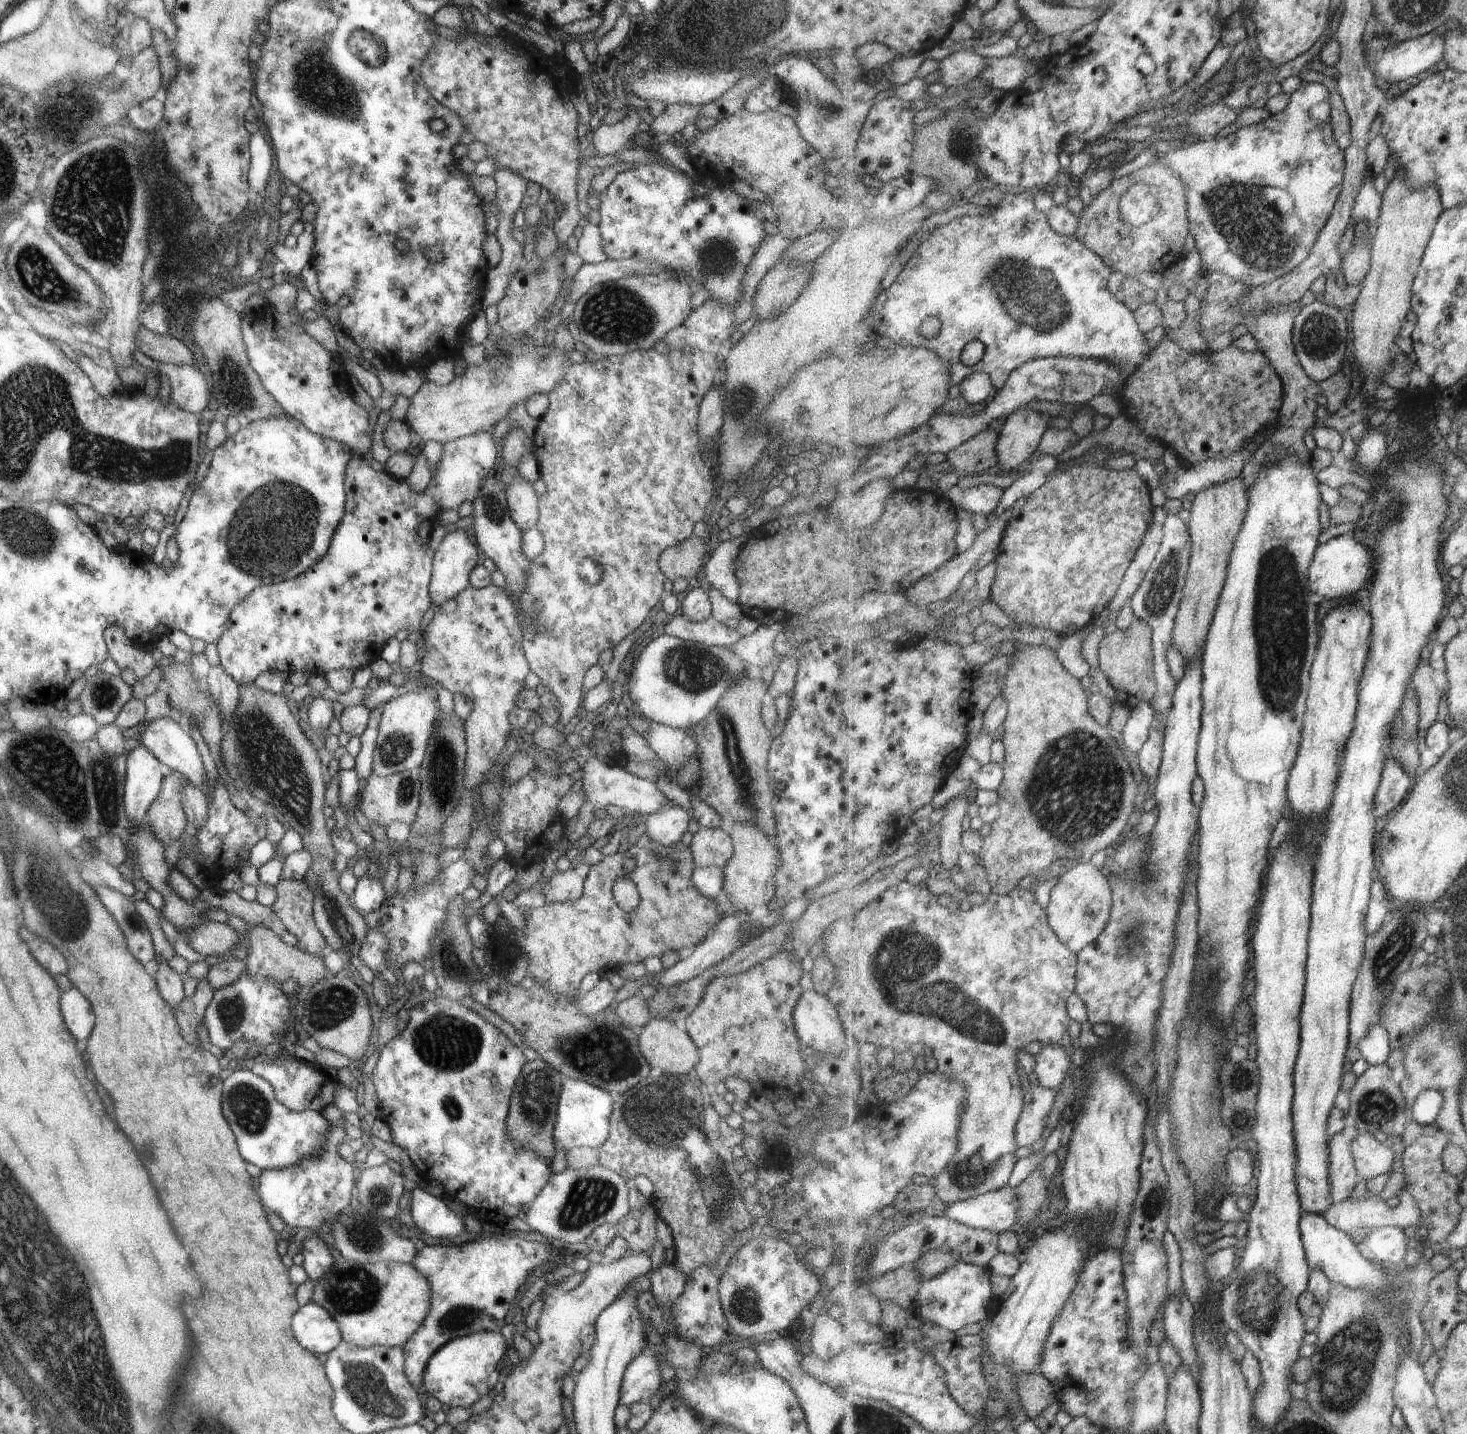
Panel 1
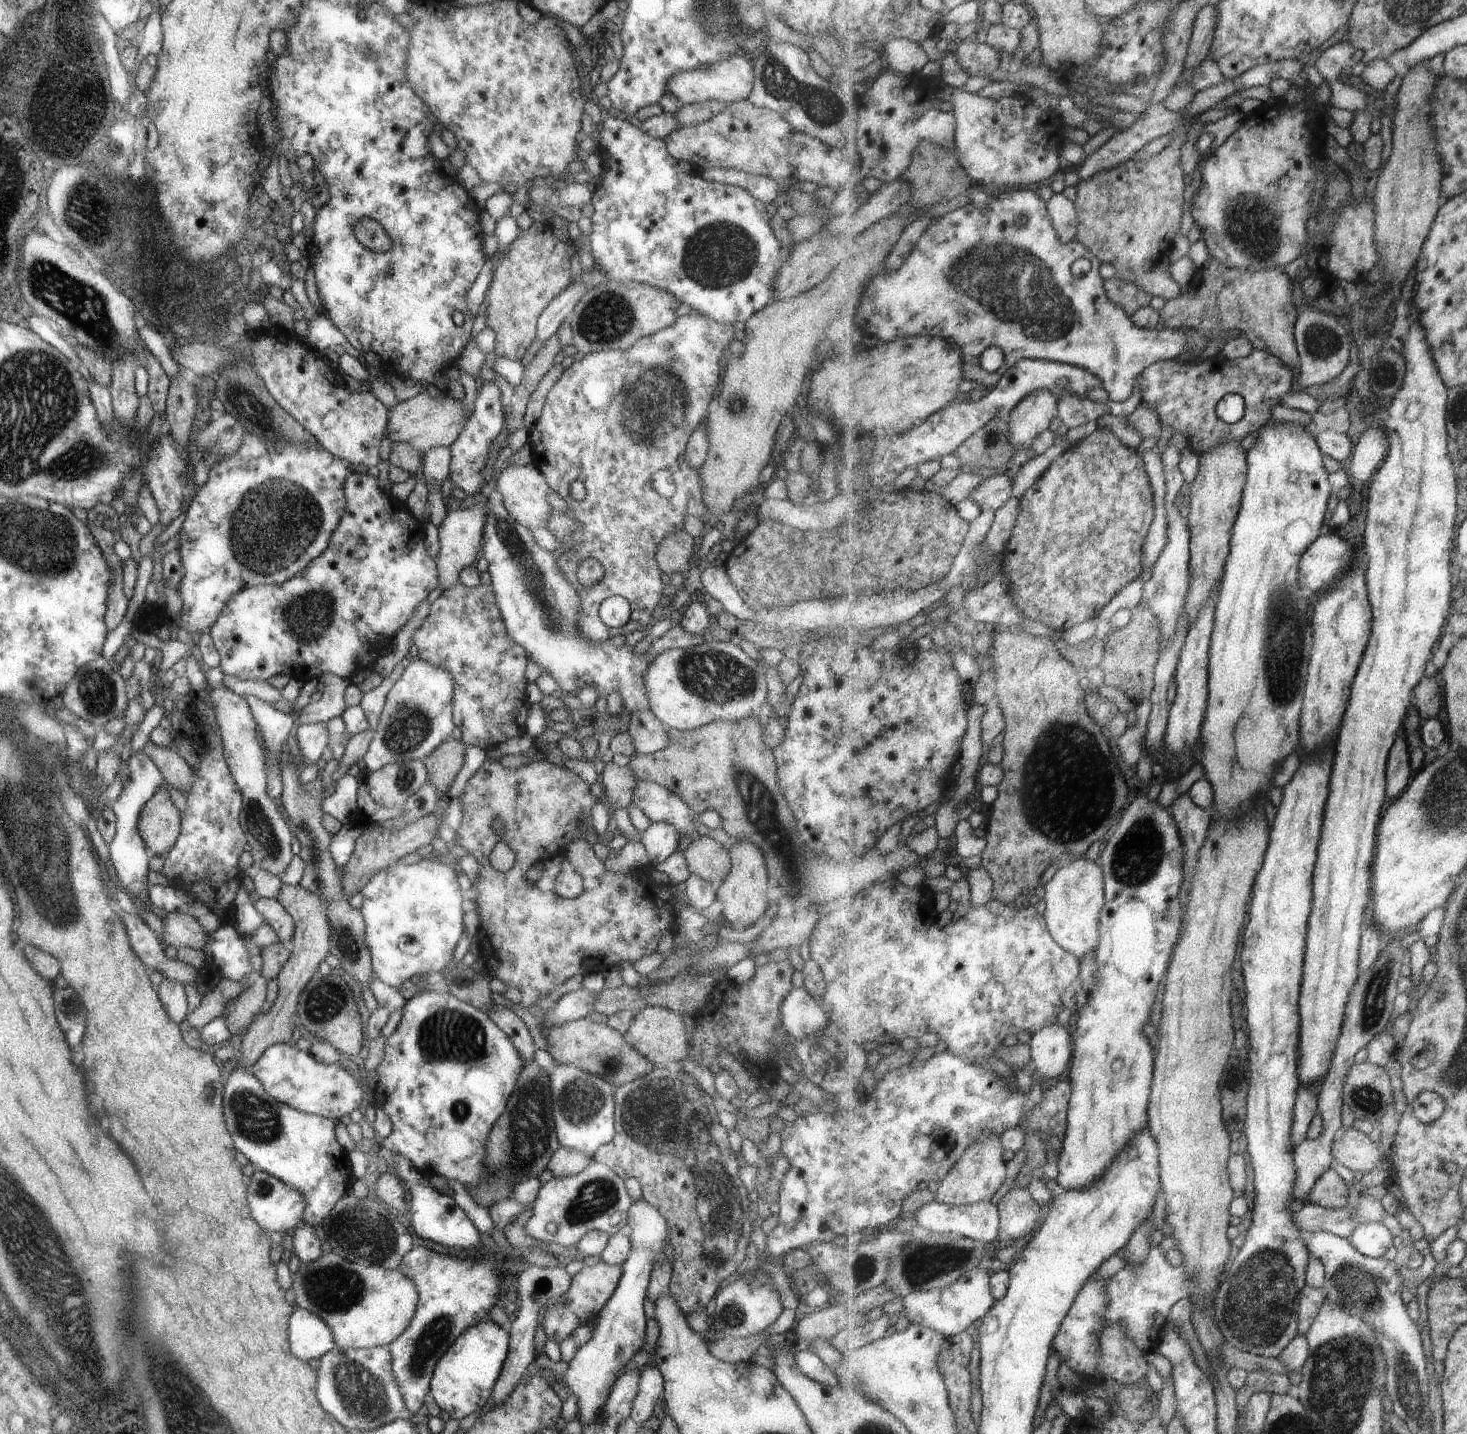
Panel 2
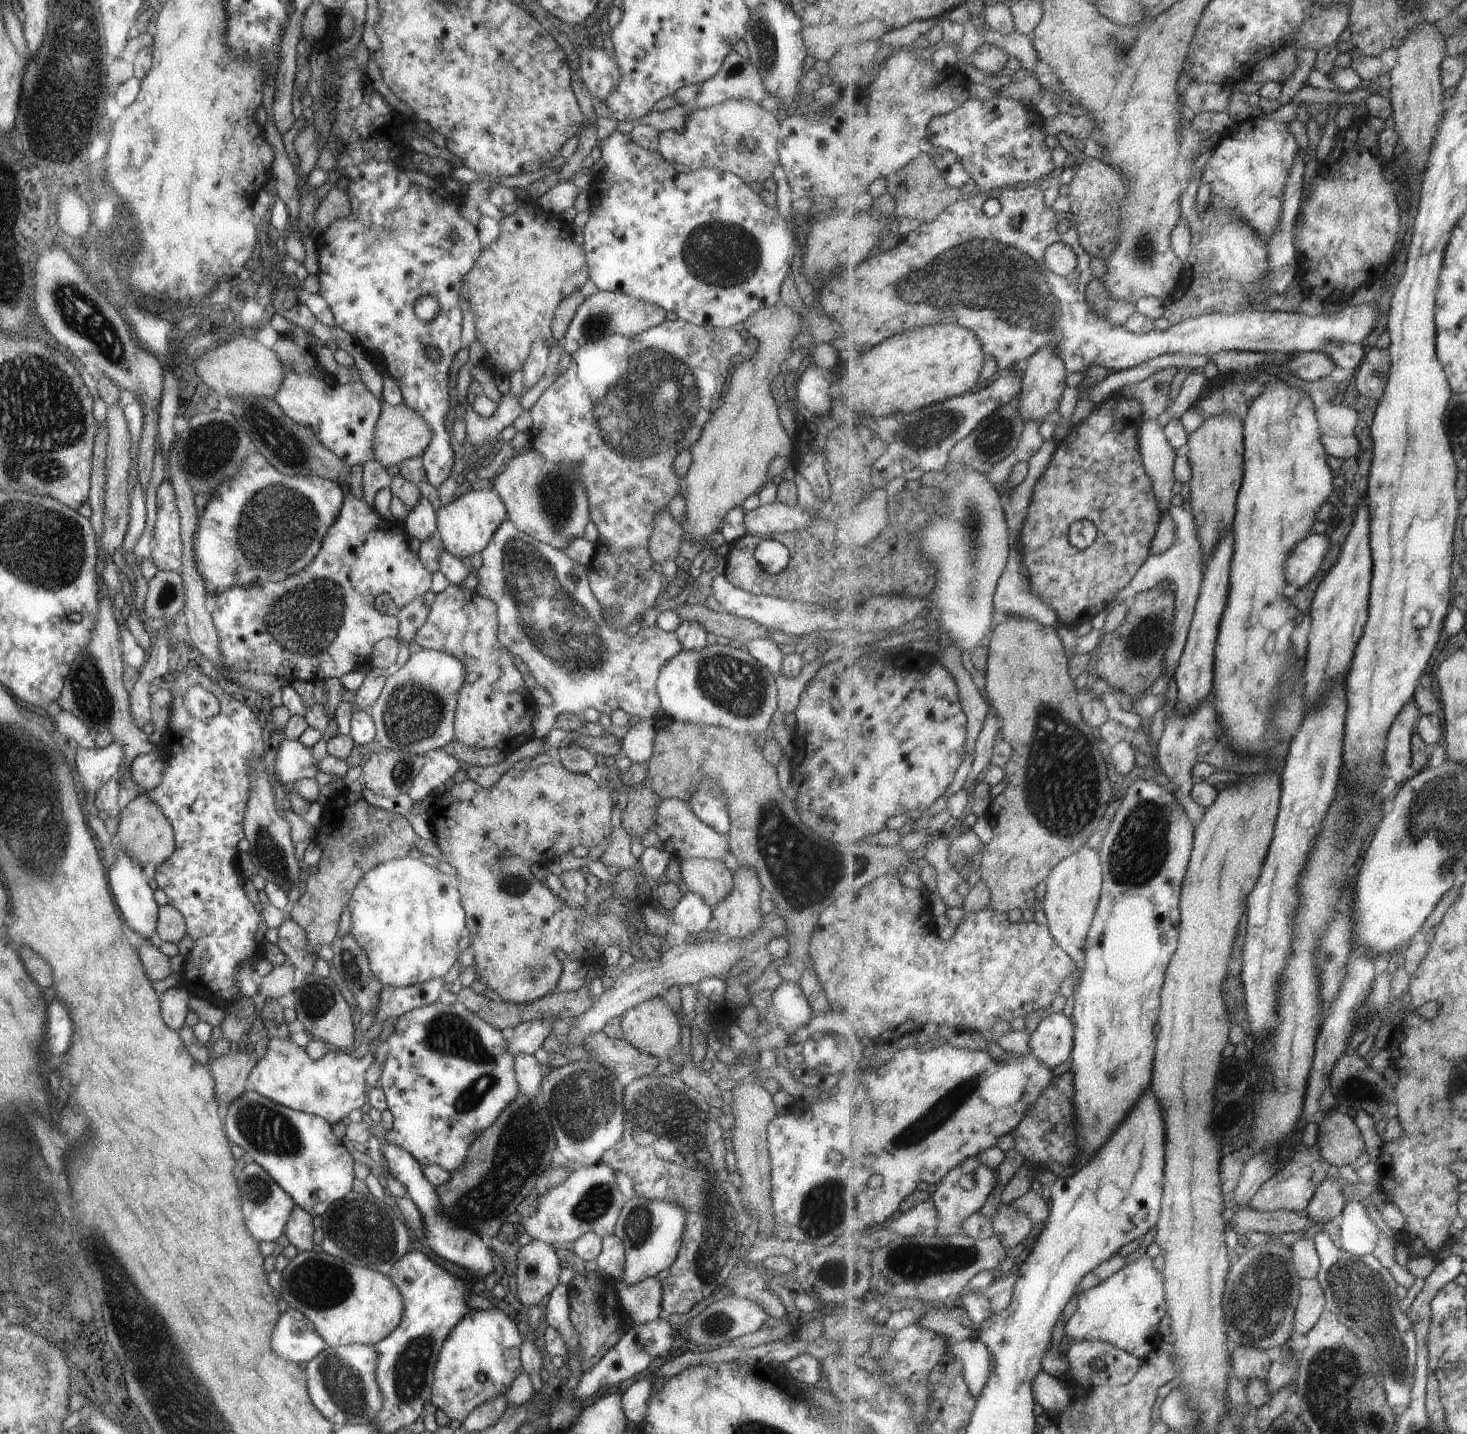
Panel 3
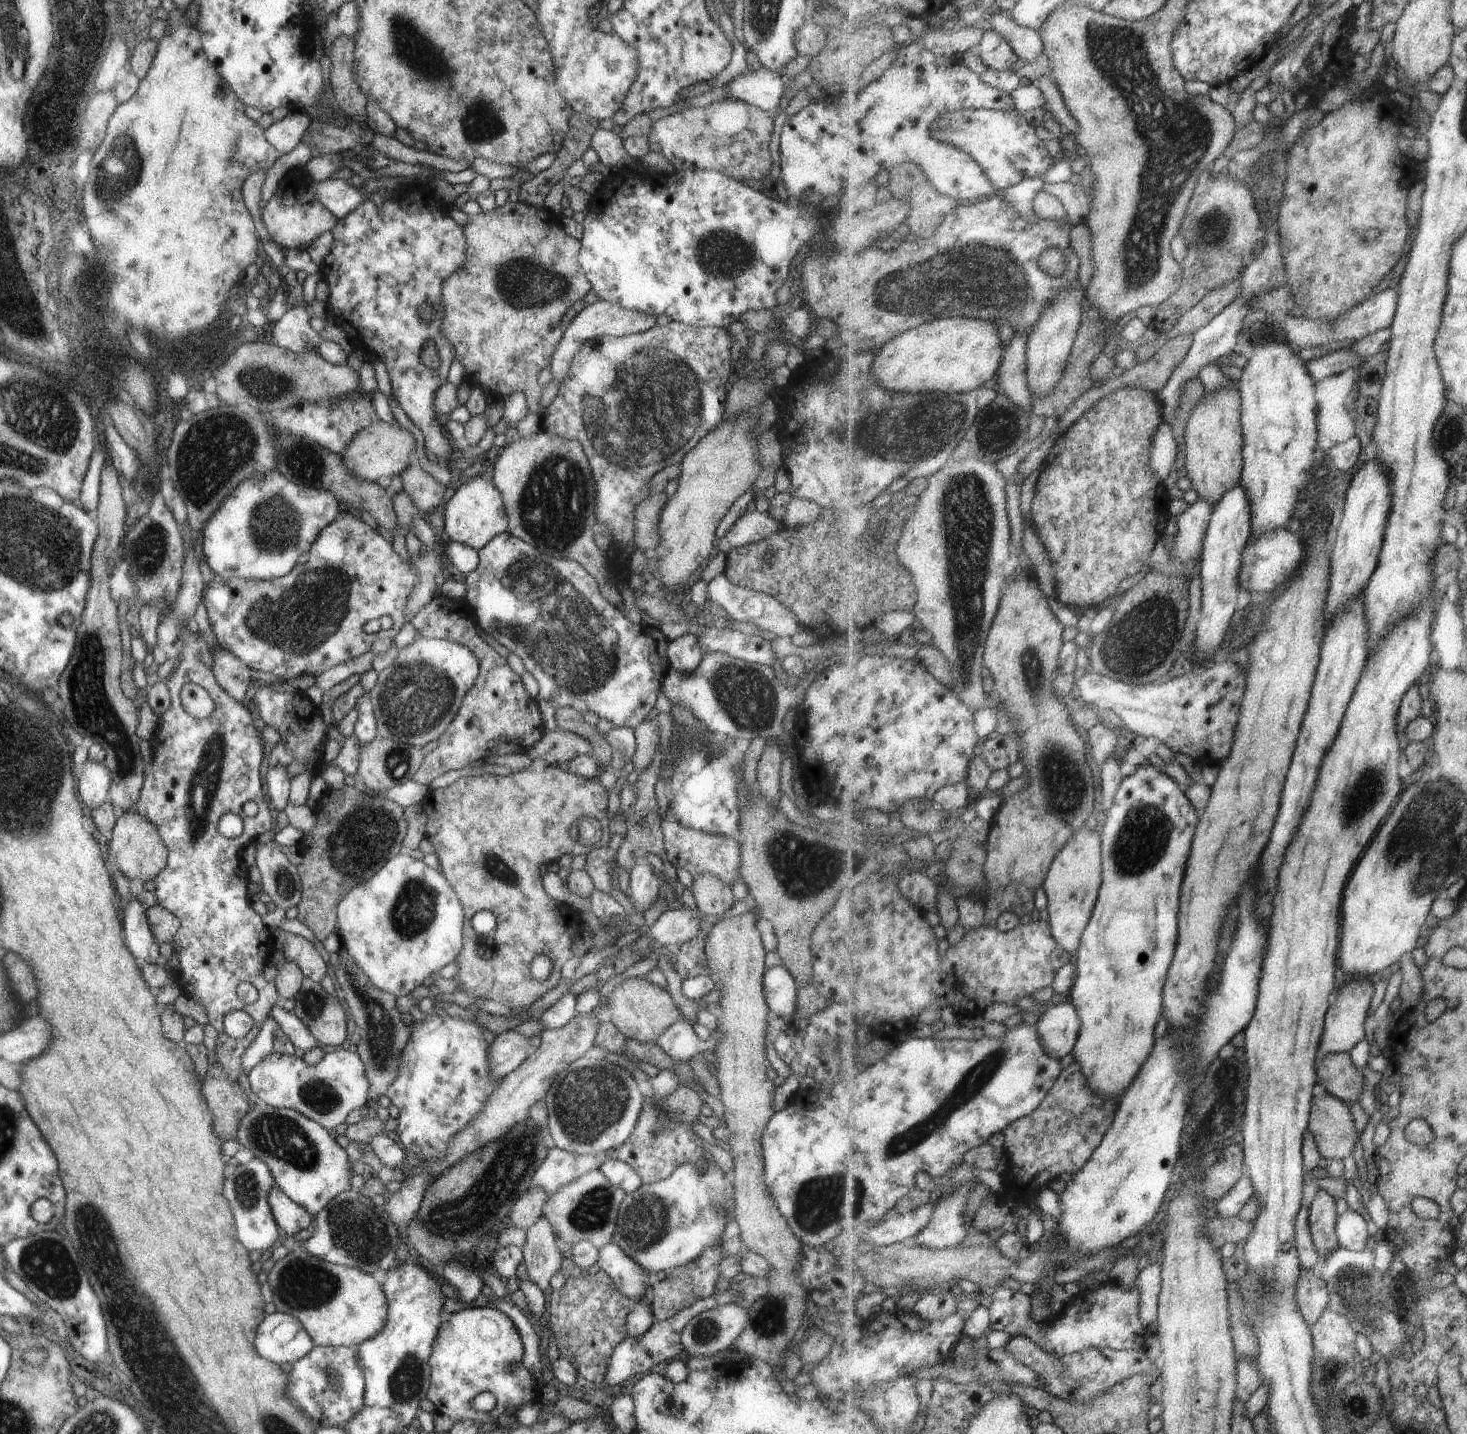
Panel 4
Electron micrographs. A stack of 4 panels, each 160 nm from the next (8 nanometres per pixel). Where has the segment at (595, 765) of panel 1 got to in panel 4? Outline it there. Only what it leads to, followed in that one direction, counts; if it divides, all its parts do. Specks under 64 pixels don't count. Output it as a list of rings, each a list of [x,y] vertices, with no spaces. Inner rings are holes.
[[[667,809],[665,816],[660,820],[662,834],[662,859],[666,859],[673,868],[675,866],[686,870],[691,876],[695,874],[711,874],[717,876],[723,884],[731,888],[739,875],[739,846],[732,838],[711,836],[705,832],[697,832],[691,828],[683,828]]]

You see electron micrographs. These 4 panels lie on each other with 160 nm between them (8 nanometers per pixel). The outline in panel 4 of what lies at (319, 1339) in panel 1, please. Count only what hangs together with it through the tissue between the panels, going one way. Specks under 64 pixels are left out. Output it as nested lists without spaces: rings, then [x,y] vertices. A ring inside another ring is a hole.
[[[273,1312],[255,1328],[253,1348],[259,1358],[280,1365],[306,1356],[314,1346],[295,1318],[283,1312]]]

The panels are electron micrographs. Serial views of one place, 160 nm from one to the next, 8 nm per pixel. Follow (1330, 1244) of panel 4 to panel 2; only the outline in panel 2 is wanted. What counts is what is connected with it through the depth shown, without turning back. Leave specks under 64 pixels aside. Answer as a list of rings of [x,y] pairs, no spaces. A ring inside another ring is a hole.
[[[1334,1168],[1327,1169],[1315,1183],[1309,1202],[1330,1209],[1345,1208],[1349,1205],[1350,1190],[1346,1180]]]

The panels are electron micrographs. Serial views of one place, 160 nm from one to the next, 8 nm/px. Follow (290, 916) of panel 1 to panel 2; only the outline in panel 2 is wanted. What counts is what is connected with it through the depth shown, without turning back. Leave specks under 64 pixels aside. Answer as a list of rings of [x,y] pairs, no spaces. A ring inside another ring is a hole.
[[[299,884],[281,885],[279,892],[276,894],[276,899],[294,922],[292,939],[288,944],[290,955],[282,964],[281,970],[275,978],[278,993],[274,1002],[269,1006],[269,1011],[258,1012],[251,1020],[250,1025],[243,1034],[243,1044],[239,1052],[230,1064],[223,1066],[222,1081],[225,1081],[225,1078],[227,1078],[226,1073],[232,1068],[248,1068],[269,1045],[286,1043],[290,1040],[293,1026],[298,1024],[295,1016],[298,994],[312,975],[316,973],[319,962],[323,961],[324,957],[329,954],[330,930],[326,917],[326,901]]]

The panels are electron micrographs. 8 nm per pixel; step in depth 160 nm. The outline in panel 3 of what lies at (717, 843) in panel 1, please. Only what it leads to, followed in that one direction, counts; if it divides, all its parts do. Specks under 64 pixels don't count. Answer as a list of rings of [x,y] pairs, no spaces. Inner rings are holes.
[[[687,858],[680,862],[682,882],[710,908],[723,902],[733,888],[732,872],[723,861]]]

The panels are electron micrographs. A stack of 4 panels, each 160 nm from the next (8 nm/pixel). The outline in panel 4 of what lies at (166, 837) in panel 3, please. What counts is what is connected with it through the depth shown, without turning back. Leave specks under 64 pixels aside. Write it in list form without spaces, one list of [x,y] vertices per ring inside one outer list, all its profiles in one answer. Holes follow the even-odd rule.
[[[133,809],[125,811],[116,819],[116,822],[111,830],[111,839],[107,843],[110,862],[115,864],[115,868],[130,882],[133,879],[139,879],[143,884],[151,880],[159,874],[165,865],[167,859],[167,848],[163,846],[163,842],[157,836],[157,828],[153,828],[151,822],[147,822],[143,816],[139,816]]]

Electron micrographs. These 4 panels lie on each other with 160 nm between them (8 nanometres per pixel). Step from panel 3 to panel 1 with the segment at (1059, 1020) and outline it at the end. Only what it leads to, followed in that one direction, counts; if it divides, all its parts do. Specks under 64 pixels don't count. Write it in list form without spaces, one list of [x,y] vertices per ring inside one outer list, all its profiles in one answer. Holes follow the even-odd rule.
[[[1061,1045],[1043,1047],[1041,1054],[1035,1057],[1034,1072],[1039,1084],[1054,1091],[1059,1089],[1071,1062],[1071,1055]]]

